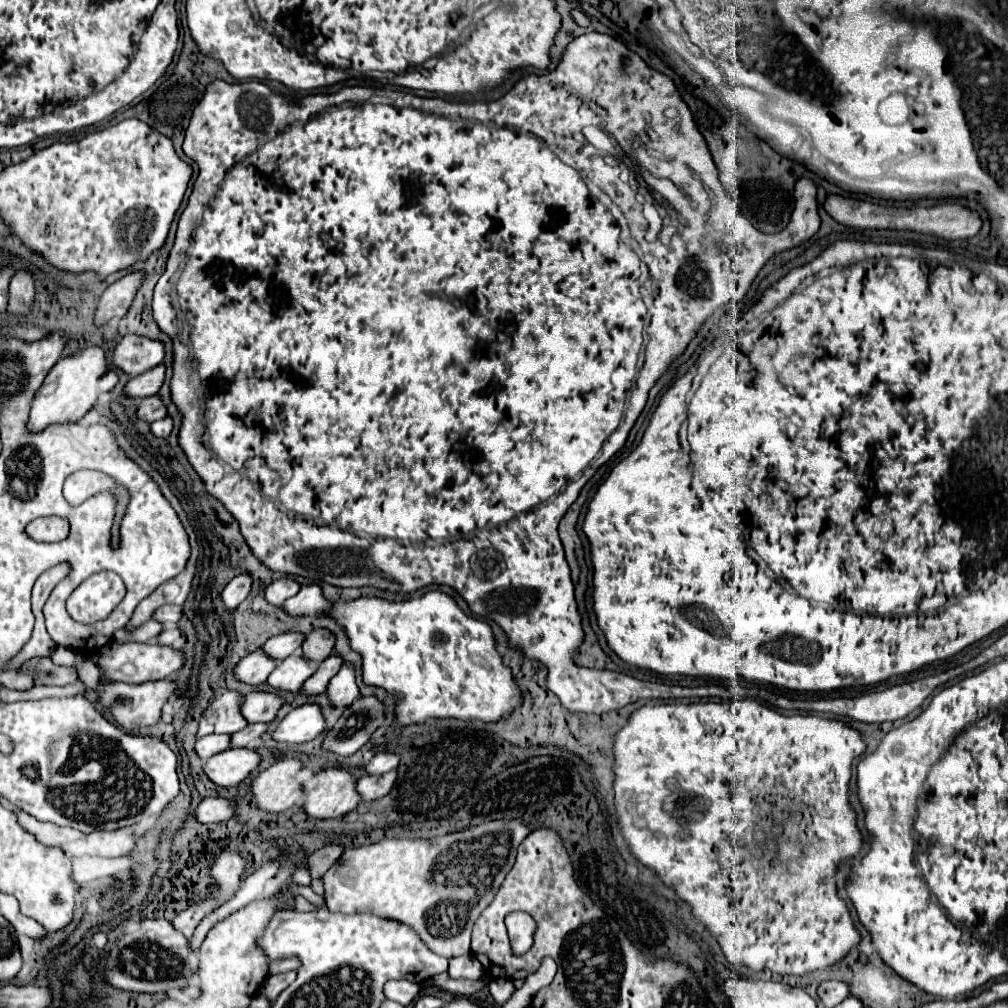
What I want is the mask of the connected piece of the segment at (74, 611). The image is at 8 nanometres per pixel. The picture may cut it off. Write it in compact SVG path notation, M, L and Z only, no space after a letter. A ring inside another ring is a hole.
M97 572L89 576L67 600L67 612L83 624L107 618L123 600L125 584L115 572Z

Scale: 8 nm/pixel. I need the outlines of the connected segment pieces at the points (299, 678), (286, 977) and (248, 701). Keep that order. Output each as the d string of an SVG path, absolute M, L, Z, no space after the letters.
M293 654L277 664L277 668L267 678L267 686L271 686L277 692L297 692L313 672L313 662L309 662L301 654Z
M285 972L285 974L269 976L269 978L261 984L259 994L263 994L263 996L273 1004L273 1002L275 1002L275 998L283 992L283 988L287 988L293 980L295 980L295 974L293 974L293 972Z
M249 692L241 700L241 712L247 722L273 722L277 710L285 700L275 692Z

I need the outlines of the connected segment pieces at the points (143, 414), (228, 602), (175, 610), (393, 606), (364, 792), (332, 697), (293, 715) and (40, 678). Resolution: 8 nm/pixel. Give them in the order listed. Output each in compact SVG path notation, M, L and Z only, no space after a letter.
M149 396L149 398L139 400L139 404L137 404L137 418L145 420L145 422L155 422L155 420L161 420L165 416L167 416L167 410L161 404L159 396Z
M237 574L221 592L221 600L223 600L225 608L229 608L229 610L237 608L245 600L249 590L251 590L251 578L247 574Z
M163 606L163 608L157 608L153 612L153 620L161 622L161 624L167 624L167 622L179 622L181 618L181 606Z
M309 584L301 586L301 590L291 596L283 604L283 610L289 616L331 616L339 626L343 626L351 650L361 654L363 682L367 686L383 688L393 696L401 692L401 698L395 704L395 722L399 726L425 724L429 718L479 720L485 724L499 722L523 702L523 692L515 684L511 668L503 664L503 658L497 652L493 628L485 620L465 614L453 596L441 590L431 590L419 598L399 602L377 596L361 596L355 600L338 601L338 613L333 613L333 602L323 596L317 584Z
M391 770L383 776L361 776L357 780L357 792L361 796L363 802L371 802L371 800L379 800L383 798L385 794L389 794L389 790L393 788L395 784L395 778L397 778L397 772Z
M343 664L341 672L327 686L327 698L333 708L347 708L353 700L359 698L359 688L355 684L355 672L349 664Z
M305 704L291 710L279 726L273 730L271 738L283 744L303 744L321 734L325 720L317 704Z
M41 656L23 662L21 672L33 674L35 684L45 684L45 686L67 686L81 682L75 666L57 666L53 664L51 658L41 658Z

